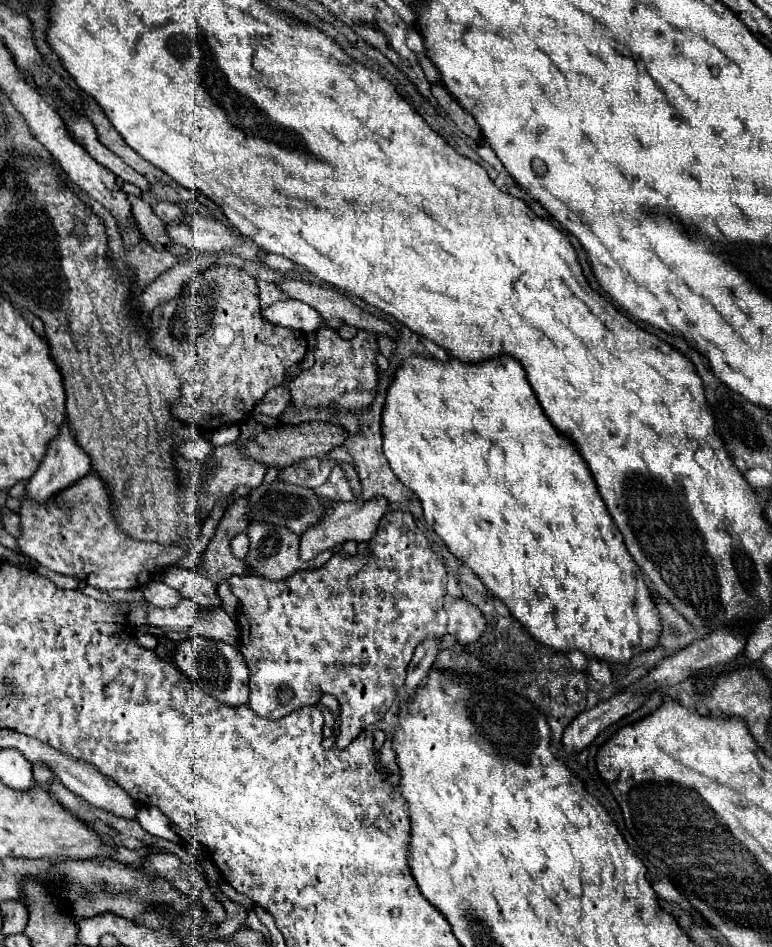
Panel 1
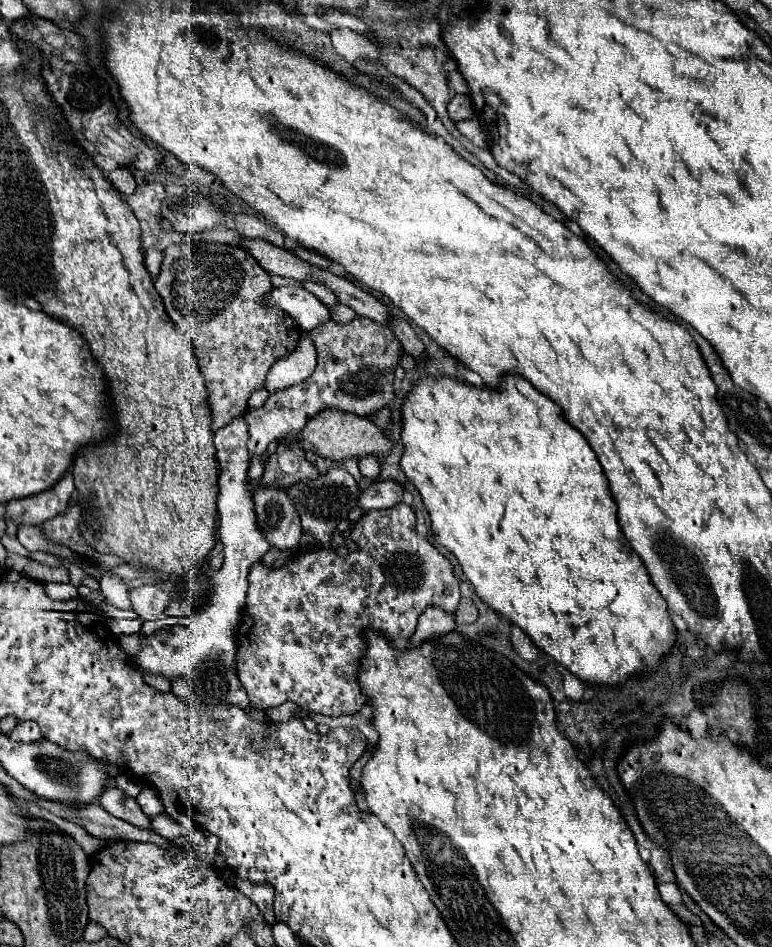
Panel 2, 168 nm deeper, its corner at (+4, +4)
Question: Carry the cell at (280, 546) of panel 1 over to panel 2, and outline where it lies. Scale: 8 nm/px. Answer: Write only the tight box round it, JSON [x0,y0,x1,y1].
[256,486,302,548]

